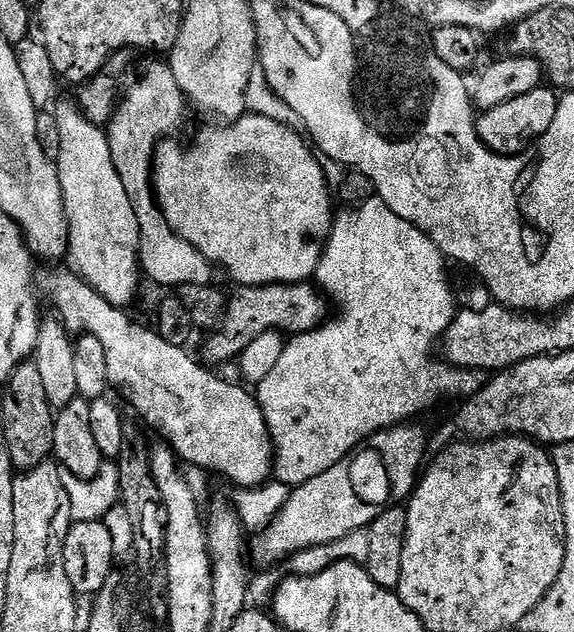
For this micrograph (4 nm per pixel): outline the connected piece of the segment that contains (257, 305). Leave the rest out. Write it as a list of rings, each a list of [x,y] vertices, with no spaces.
[[[310,281],[289,282],[286,286],[244,286],[236,289],[227,299],[225,320],[218,330],[206,335],[207,343],[203,346],[202,361],[208,367],[220,368],[226,362],[234,363],[265,332],[277,330],[284,336],[304,334],[318,330],[328,321],[329,302],[321,293],[318,285]]]

